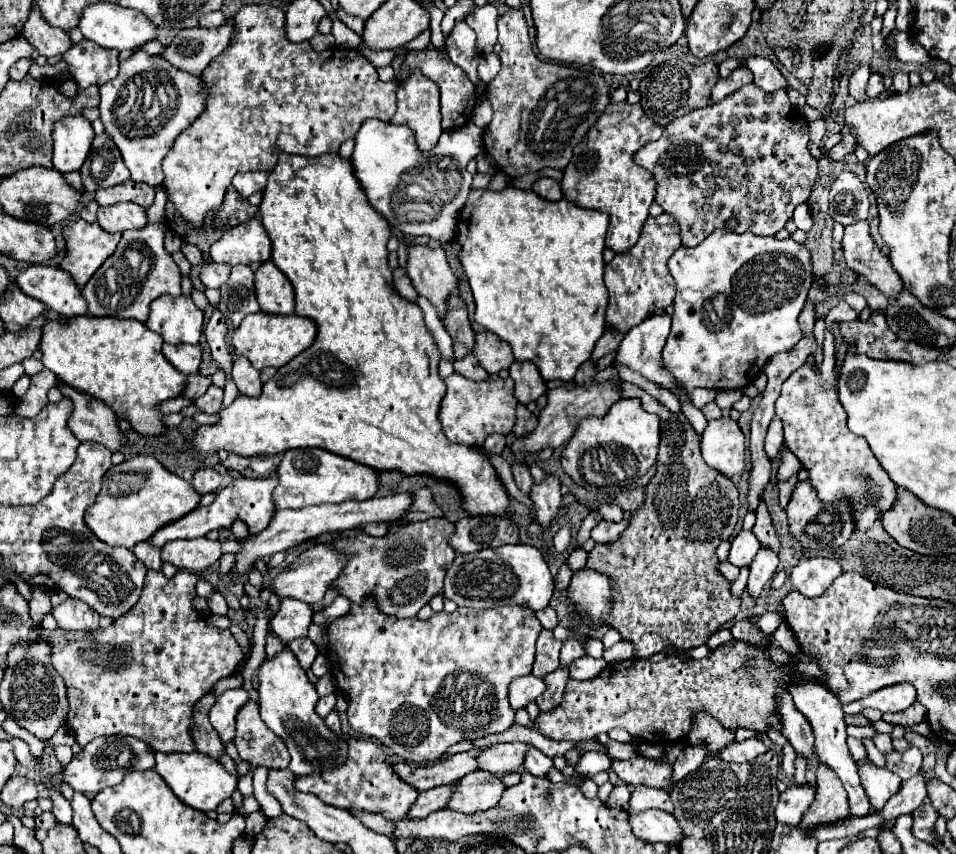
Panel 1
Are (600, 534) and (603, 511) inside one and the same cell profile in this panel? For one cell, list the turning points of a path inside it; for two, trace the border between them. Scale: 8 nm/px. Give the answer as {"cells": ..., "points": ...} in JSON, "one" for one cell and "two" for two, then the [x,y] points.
{"cells":"two","points":[[602,520],[611,522],[620,522],[624,520]]}

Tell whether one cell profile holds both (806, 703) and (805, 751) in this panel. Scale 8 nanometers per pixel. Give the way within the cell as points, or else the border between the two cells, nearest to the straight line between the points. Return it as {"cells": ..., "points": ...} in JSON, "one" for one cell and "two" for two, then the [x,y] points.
{"cells":"two","points":[[789,694],[792,696],[792,703],[795,703],[797,710],[811,724],[815,753]]}

